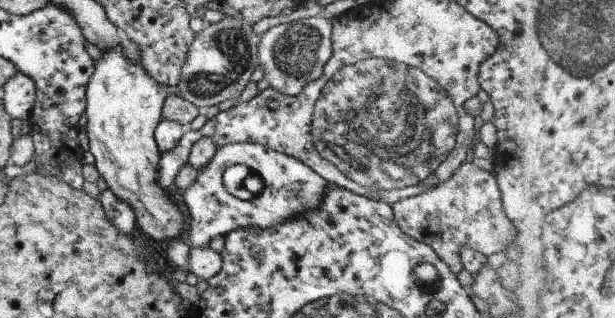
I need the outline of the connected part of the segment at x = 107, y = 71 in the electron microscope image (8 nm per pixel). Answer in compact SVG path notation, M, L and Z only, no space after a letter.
M120 47L103 51L100 60L94 61L94 71L90 76L85 89L86 135L88 138L88 151L94 158L94 166L99 178L117 199L127 204L133 211L134 224L145 238L151 242L169 242L181 238L186 230L186 219L175 202L171 202L168 192L158 185L159 157L156 142L154 141L154 128L162 120L161 107L165 97L173 93L179 96L177 86L165 86L156 83L139 65L128 61Z

